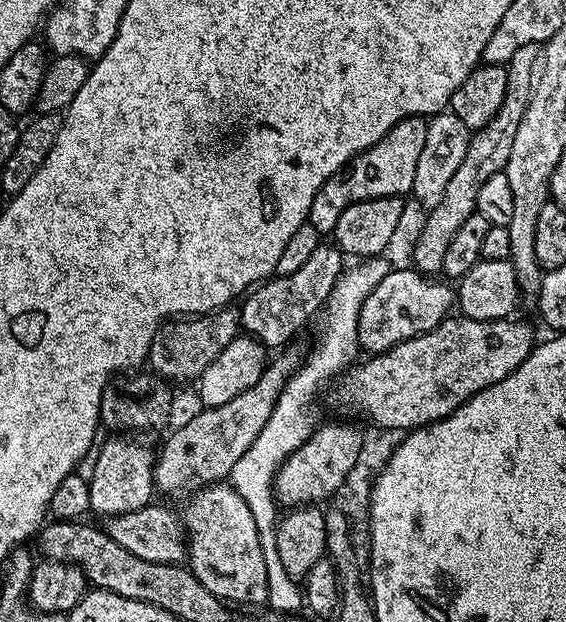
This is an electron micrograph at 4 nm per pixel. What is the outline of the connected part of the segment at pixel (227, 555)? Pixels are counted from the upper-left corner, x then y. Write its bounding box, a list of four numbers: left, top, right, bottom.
[183,482,269,605]

